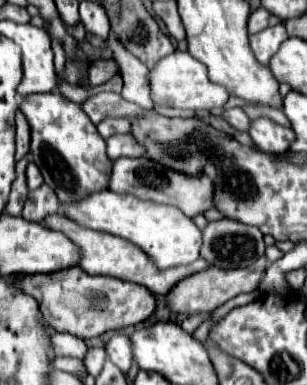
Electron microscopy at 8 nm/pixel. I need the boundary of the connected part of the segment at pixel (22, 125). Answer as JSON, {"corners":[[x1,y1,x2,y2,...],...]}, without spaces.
{"corners":[[16,111,16,161,20,161,30,151,30,123,24,113]]}

